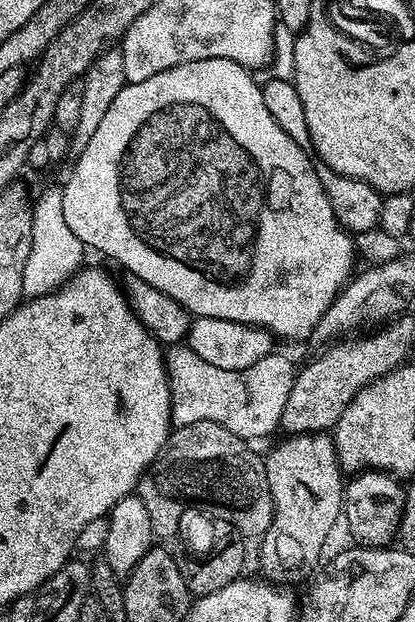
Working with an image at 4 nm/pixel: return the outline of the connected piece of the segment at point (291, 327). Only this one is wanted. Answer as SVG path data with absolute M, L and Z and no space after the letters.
M204 59L175 65L163 73L155 73L155 77L147 77L147 81L126 83L119 97L111 101L111 109L107 109L91 141L87 141L87 145L76 156L77 164L61 191L63 221L65 227L71 229L71 233L75 233L75 237L86 248L94 247L99 254L126 267L124 270L128 274L147 281L147 285L159 289L159 293L167 293L188 309L190 316L221 318L223 321L264 328L278 340L308 340L323 313L327 313L342 287L354 274L355 239L338 225L331 201L313 168L314 160L307 154L306 148L295 145L295 141L291 141L291 137L279 129L275 117L271 117L271 113L267 113L267 105L263 105L261 83L249 75L252 75L250 68L240 67L235 61Z

